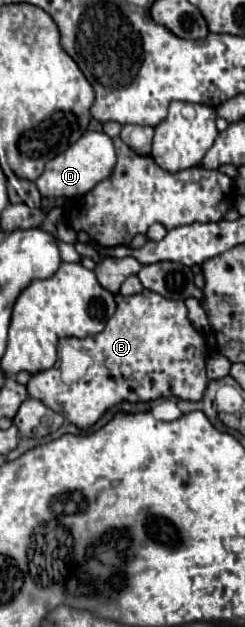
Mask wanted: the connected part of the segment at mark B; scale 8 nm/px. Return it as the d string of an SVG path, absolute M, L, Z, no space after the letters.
M149 289L133 297L121 297L121 293L117 293L115 301L117 309L105 329L93 337L81 339L81 347L91 353L93 359L85 377L67 385L61 381L59 367L55 365L31 375L27 383L29 397L43 401L61 415L65 413L65 419L83 431L121 401L147 403L161 397L201 401L209 385L205 373L207 345L203 335L187 319L183 301L165 299Z

